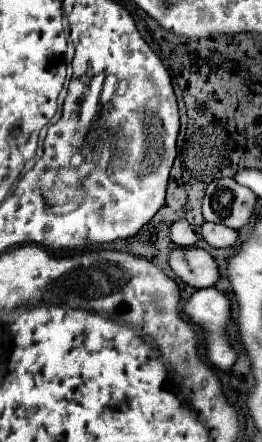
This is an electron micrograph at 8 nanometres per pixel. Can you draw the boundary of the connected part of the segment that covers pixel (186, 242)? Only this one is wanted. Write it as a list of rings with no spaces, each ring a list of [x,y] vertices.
[[[181,220],[181,222],[177,222],[177,224],[171,226],[171,240],[173,240],[177,246],[189,248],[189,246],[195,246],[197,234],[195,234],[195,230],[191,228],[191,224],[189,224],[187,220]]]

